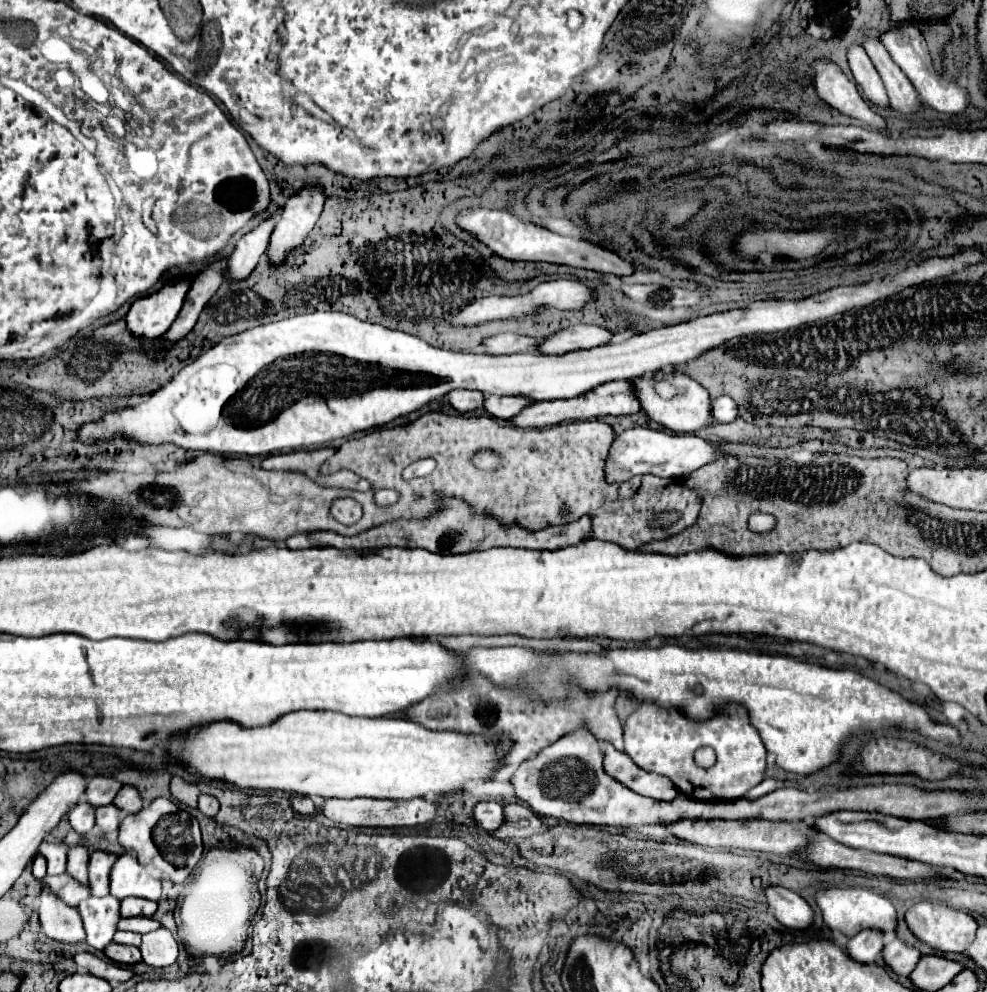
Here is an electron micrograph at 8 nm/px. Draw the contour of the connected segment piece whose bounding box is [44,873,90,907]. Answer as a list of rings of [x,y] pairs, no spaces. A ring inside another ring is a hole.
[[[68,873],[56,875],[56,877],[46,875],[44,883],[50,885],[50,889],[54,889],[54,893],[58,893],[58,897],[62,897],[66,903],[70,903],[74,907],[78,907],[80,901],[84,901],[84,899],[90,897],[90,885],[76,881]]]

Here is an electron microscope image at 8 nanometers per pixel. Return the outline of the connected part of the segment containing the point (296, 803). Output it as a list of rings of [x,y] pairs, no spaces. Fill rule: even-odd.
[[[290,795],[290,803],[302,815],[304,815],[304,809],[314,809],[314,803],[308,795]]]

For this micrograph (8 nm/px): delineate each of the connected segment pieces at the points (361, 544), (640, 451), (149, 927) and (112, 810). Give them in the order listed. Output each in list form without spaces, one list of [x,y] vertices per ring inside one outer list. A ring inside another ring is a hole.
[[[446,499],[442,503],[442,509],[426,519],[426,521],[396,521],[390,525],[380,525],[378,529],[370,529],[366,533],[344,537],[332,531],[314,531],[304,535],[294,535],[286,539],[286,545],[290,549],[312,549],[312,547],[336,547],[336,549],[380,549],[380,547],[408,547],[408,549],[426,549],[432,553],[468,553],[468,551],[482,551],[492,547],[524,547],[524,549],[560,549],[574,543],[580,543],[582,537],[590,531],[590,519],[582,517],[576,523],[566,523],[560,527],[542,529],[538,533],[522,533],[518,527],[504,529],[494,521],[494,517],[486,517],[486,513],[470,513],[468,505],[462,505],[462,501]]]
[[[634,427],[626,431],[618,431],[618,437],[610,449],[606,459],[606,481],[626,481],[632,475],[650,473],[666,479],[684,477],[708,463],[728,457],[730,453],[720,451],[716,445],[696,437],[696,435],[668,435],[664,431],[654,431],[650,427]]]
[[[126,917],[122,921],[118,921],[118,929],[120,931],[134,931],[134,933],[148,933],[162,927],[158,921],[154,921],[152,917]]]
[[[114,803],[96,809],[96,825],[102,831],[116,831],[120,827],[122,817],[124,817],[124,813],[118,807],[114,807]]]

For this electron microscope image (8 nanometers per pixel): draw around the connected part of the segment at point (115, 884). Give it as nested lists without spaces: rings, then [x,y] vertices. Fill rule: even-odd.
[[[124,853],[110,873],[110,895],[118,899],[144,897],[158,901],[162,897],[162,881],[152,877],[146,865],[138,863],[132,853]]]

